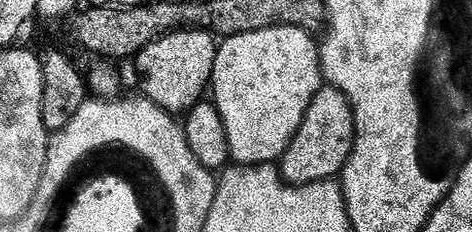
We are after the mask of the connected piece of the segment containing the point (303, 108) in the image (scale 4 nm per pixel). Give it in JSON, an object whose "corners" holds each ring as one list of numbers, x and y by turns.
{"corners":[[270,27,253,33,226,36,218,44,213,65,210,94,216,109,225,121,225,133,229,137,229,153,236,164,244,167,261,167,282,160,288,145,293,141,301,121,324,82,319,67,319,48,312,32,296,27]]}

